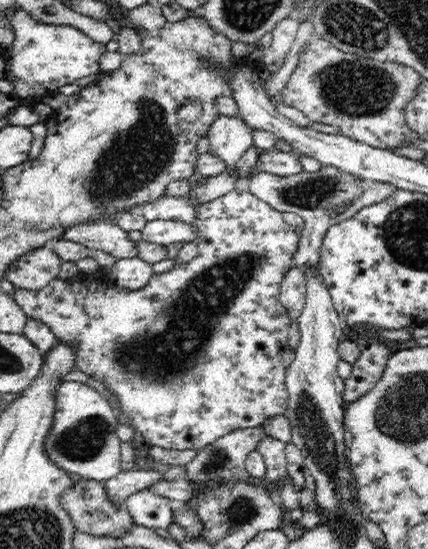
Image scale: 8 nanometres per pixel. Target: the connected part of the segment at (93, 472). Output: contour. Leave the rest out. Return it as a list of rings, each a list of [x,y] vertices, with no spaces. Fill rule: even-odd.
[[[64,380],[57,387],[55,400],[58,411],[45,441],[45,450],[50,459],[58,467],[86,480],[104,483],[122,472],[122,441],[115,430],[119,424],[118,415],[103,392],[100,393],[82,382]]]

